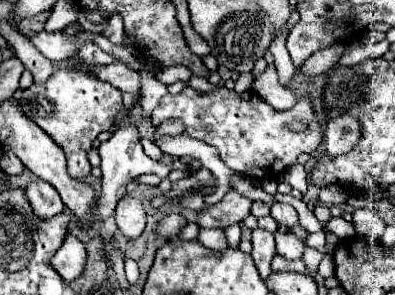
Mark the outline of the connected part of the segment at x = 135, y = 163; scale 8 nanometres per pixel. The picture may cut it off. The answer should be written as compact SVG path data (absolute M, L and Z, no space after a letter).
M121 107L121 111L117 113L115 117L115 127L117 131L113 131L111 139L101 143L99 145L99 155L101 155L101 171L103 171L103 189L101 189L101 197L99 197L99 203L97 203L97 215L99 219L107 219L113 215L113 209L117 205L117 201L125 195L125 185L131 183L133 177L137 175L143 175L143 173L155 173L159 175L161 179L167 179L169 171L182 170L186 171L188 165L184 164L180 160L173 162L173 165L161 165L157 161L153 161L151 157L145 155L143 147L141 147L141 141L139 141L139 131L137 131L137 125L133 121L133 109L131 107Z

